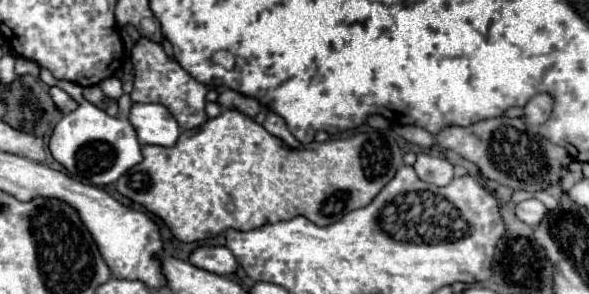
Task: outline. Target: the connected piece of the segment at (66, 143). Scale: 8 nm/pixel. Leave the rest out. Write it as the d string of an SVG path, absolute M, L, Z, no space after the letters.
M40 69L39 78L49 86L61 87L70 97L78 101L78 107L58 121L48 143L52 157L62 167L66 167L66 171L72 177L82 177L90 181L92 185L110 185L118 181L122 173L126 173L130 167L142 161L142 153L140 153L142 145L138 143L136 131L128 119L112 117L106 111L98 109L96 105L84 99L82 86L65 80L57 80L47 69Z

